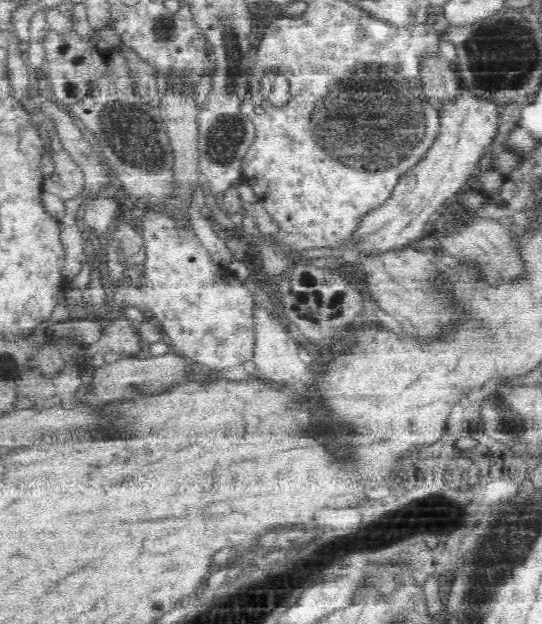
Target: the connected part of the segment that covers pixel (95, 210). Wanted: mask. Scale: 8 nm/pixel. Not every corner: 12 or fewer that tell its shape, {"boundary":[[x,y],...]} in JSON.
{"boundary":[[94,198],[80,219],[89,231],[104,236],[117,211],[113,198]]}

